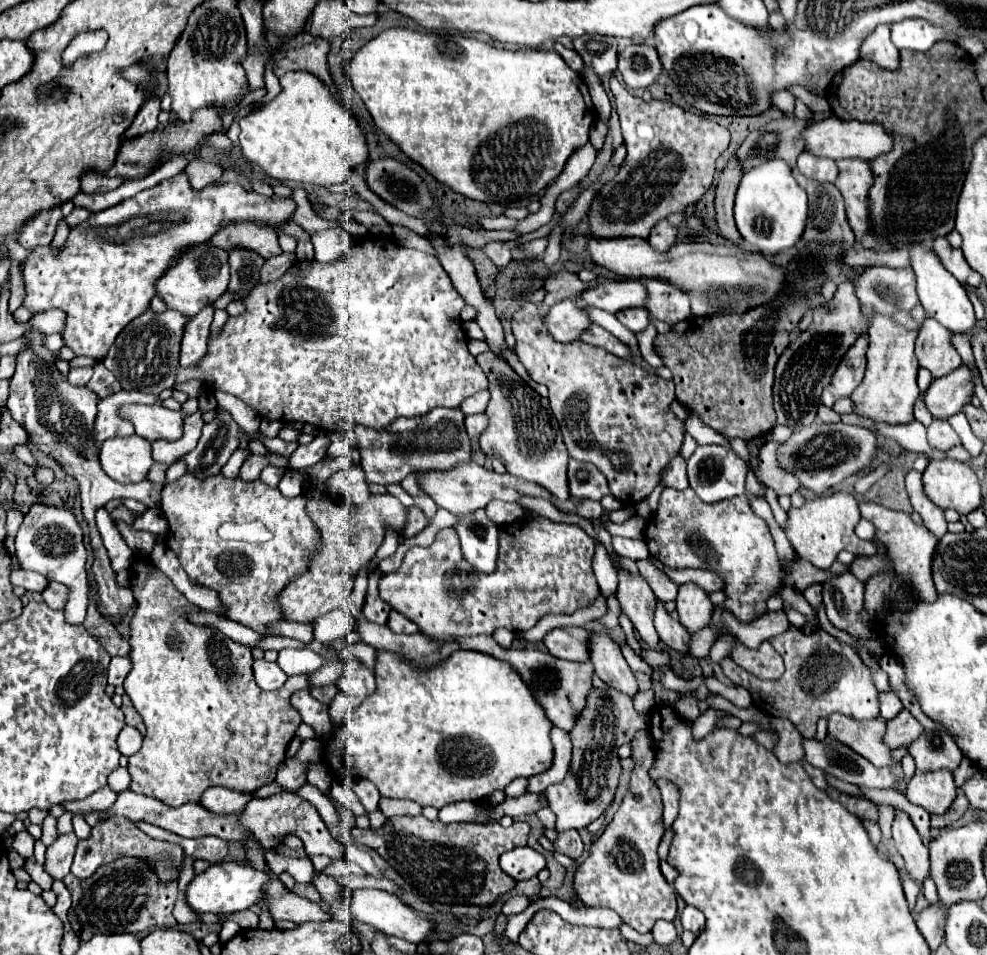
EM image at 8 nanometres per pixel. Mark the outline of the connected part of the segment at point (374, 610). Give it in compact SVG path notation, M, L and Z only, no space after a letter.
M378 568L374 572L370 572L370 576L368 576L368 590L366 590L366 598L364 598L364 616L370 622L386 624L390 606L378 596L378 580L380 580L380 576L382 576L382 572Z

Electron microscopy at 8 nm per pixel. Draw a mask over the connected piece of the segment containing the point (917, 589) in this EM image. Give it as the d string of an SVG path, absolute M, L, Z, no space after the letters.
M872 502L860 504L860 512L862 512L862 518L866 518L868 522L874 524L876 538L886 544L888 556L894 562L896 574L908 582L908 586L912 588L912 594L918 596L920 600L934 602L938 594L934 592L930 564L932 564L932 554L934 554L934 548L936 548L938 538L936 536L930 536L930 532L926 532L924 526L914 524L912 518L910 518L910 514L904 514L904 512L888 510L888 508L878 506L878 504L872 504Z

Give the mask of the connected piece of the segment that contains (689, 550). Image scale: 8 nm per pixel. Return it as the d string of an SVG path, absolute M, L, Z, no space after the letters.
M664 490L656 514L646 526L644 538L652 556L658 556L670 568L702 568L724 580L726 600L714 606L710 628L722 636L722 612L730 612L738 622L752 622L768 612L766 600L784 586L784 572L778 560L768 524L754 514L746 496L734 496L718 504L702 504L694 492Z

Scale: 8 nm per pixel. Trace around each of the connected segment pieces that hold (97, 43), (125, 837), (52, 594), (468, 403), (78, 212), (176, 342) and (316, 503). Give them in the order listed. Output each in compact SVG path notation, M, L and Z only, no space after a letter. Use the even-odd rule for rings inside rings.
M102 30L76 36L72 40L72 44L69 44L62 54L64 66L69 66L82 54L88 54L88 52L94 52L94 50L102 50L104 44L106 44L106 32L102 32Z
M110 816L108 820L96 824L86 840L78 842L78 850L74 852L74 864L72 864L70 872L78 878L90 878L102 864L108 864L122 856L144 858L148 862L148 866L156 872L160 882L170 882L170 880L178 880L186 854L180 844L172 844L166 840L154 840L154 838L146 836L142 830L138 830L128 818Z
M48 582L48 586L44 588L44 600L50 608L62 608L66 604L66 598L68 598L68 588L64 584Z
M484 390L484 392L478 392L478 394L466 398L460 405L460 409L465 416L483 413L488 400L490 400L490 394Z
M75 207L72 213L66 217L66 221L67 224L69 225L69 228L73 228L77 226L77 224L80 224L87 220L91 215L92 212L90 212L89 210Z
M166 310L166 312L144 312L142 316L134 318L116 338L114 346L110 348L104 364L106 368L118 378L122 388L146 392L146 394L160 394L166 388L172 388L178 374L178 360L180 360L180 342L184 334L188 318L180 312Z
M374 494L358 510L328 500L308 498L308 514L322 534L322 550L314 554L312 566L306 570L306 574L300 576L300 580L290 582L288 588L284 588L284 592L278 596L286 620L294 622L312 622L322 614L340 608L342 602L352 594L358 570L370 562L380 548L386 534L384 520L394 532L402 532L406 520L406 508L392 494ZM344 572L348 572L348 578Z

